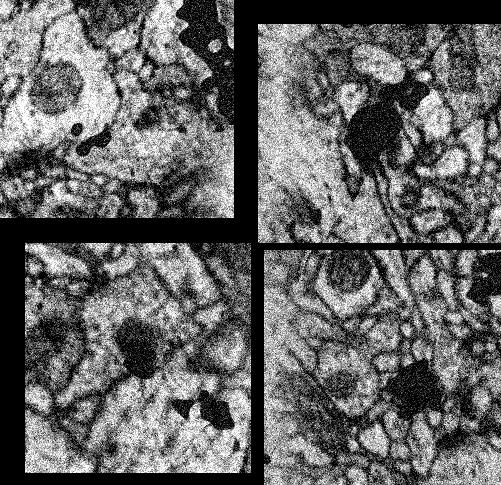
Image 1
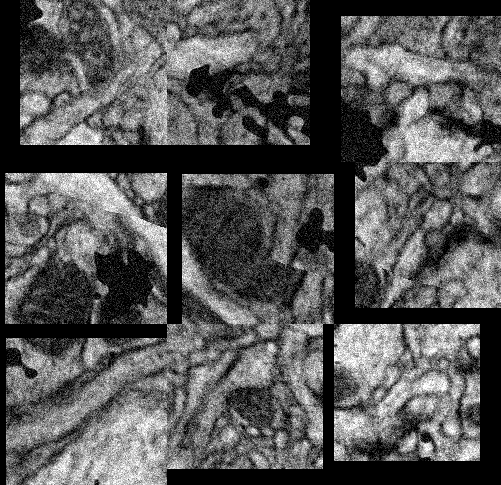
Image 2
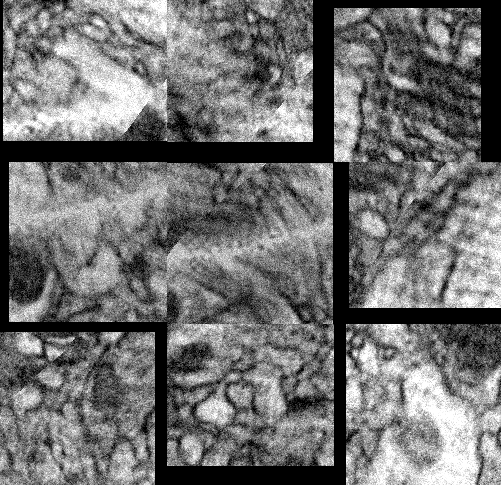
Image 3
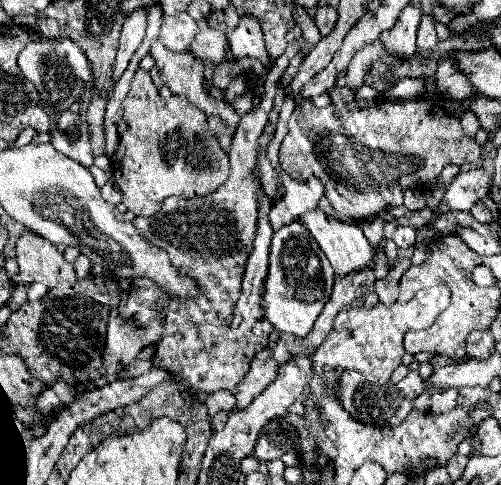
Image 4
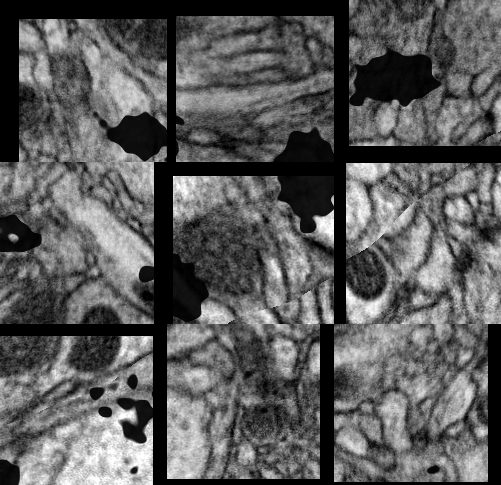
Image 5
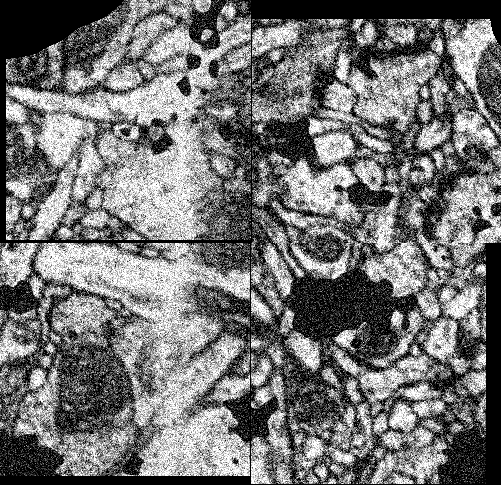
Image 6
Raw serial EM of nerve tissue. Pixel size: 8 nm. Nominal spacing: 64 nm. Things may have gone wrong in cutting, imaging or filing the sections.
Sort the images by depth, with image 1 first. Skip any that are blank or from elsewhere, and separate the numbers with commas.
1, 3, 5, 6, 2, 4

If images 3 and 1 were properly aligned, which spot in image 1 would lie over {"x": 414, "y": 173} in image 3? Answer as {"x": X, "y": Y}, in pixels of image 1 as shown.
{"x": 89, "y": 346}

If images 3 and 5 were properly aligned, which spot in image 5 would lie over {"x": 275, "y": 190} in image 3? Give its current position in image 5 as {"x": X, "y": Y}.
{"x": 274, "y": 216}

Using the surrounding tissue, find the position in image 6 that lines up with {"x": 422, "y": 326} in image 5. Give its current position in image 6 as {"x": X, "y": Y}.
{"x": 421, "y": 260}

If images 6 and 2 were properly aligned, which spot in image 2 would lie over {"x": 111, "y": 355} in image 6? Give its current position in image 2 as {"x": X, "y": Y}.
{"x": 86, "y": 284}

